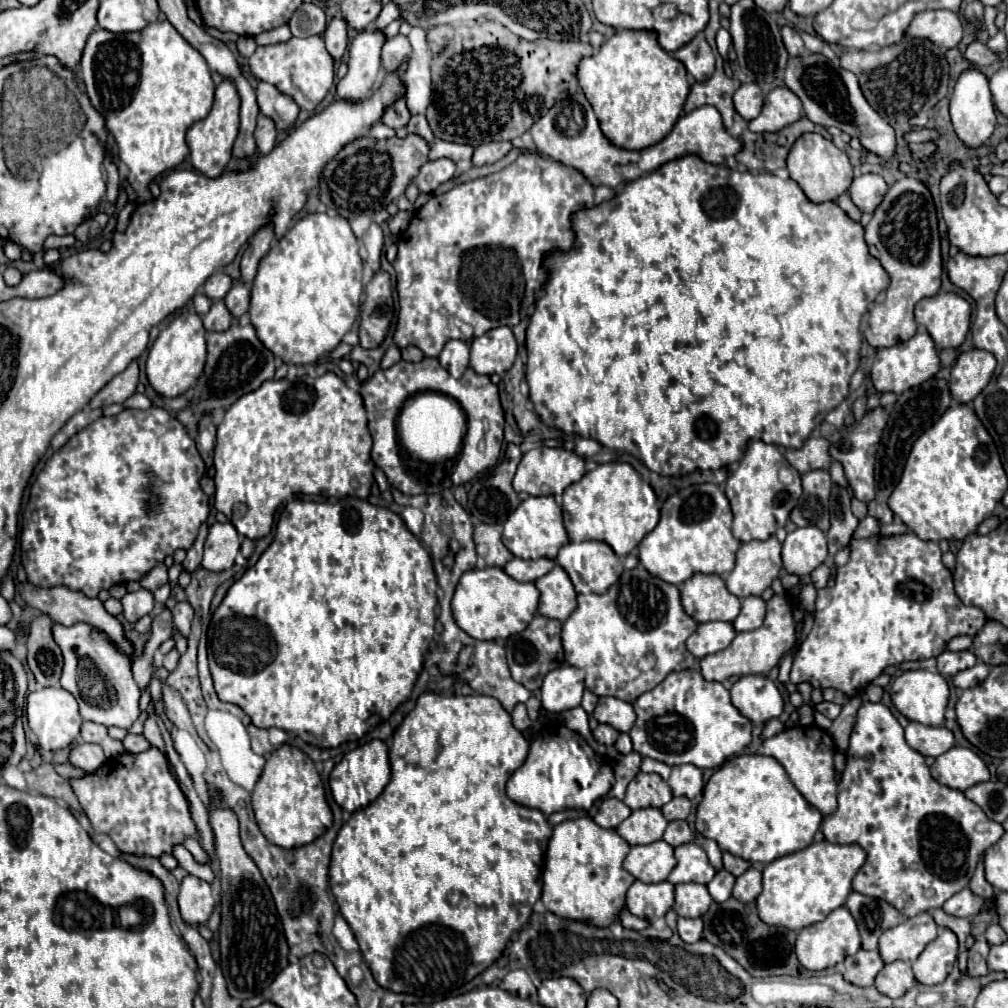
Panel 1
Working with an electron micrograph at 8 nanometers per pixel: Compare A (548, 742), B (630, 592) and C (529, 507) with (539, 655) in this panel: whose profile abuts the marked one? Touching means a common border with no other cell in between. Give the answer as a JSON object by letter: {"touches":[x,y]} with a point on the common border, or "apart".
{"A":"apart","B":{"touches":[561,643]},"C":"apart"}

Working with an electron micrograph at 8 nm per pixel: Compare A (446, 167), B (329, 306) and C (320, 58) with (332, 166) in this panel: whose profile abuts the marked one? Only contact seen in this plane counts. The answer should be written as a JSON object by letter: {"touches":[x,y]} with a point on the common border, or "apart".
{"A":{"touches":[419,170]},"B":{"touches":[341,216]},"C":"apart"}

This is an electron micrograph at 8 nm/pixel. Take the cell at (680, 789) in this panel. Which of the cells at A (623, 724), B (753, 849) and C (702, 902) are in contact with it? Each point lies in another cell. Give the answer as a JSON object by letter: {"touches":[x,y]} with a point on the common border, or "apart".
{"A":"apart","B":{"touches":[701,794]},"C":"apart"}

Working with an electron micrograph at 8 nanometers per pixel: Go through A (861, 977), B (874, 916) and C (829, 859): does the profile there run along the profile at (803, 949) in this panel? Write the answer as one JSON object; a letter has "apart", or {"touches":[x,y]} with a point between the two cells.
{"A":{"touches":[851,955]},"B":{"touches":[856,924]},"C":{"touches":[821,920]}}

